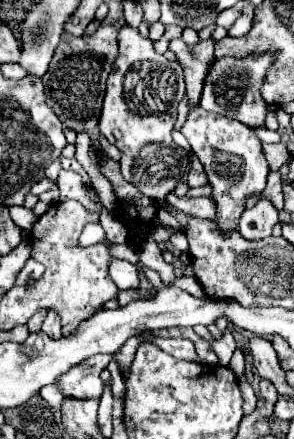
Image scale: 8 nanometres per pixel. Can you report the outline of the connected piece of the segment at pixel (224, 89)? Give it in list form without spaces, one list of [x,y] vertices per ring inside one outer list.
[[[270,48],[264,54],[252,54],[248,58],[234,58],[234,56],[214,58],[214,62],[204,78],[200,106],[208,112],[216,112],[216,114],[234,118],[246,126],[264,126],[268,108],[260,94],[260,86],[264,84],[264,74],[266,74],[268,66],[272,66],[272,56],[274,56],[274,50]]]

